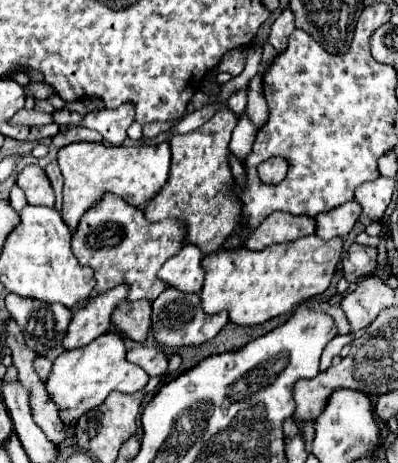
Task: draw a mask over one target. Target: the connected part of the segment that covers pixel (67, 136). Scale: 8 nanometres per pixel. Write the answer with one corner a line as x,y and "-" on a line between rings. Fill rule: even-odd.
74,126
74,128
68,128
60,134
56,134
52,138
52,144
56,148
62,148
62,146
68,146
72,142
102,142
104,138
96,132
96,130
90,130
90,128
84,128
84,126

